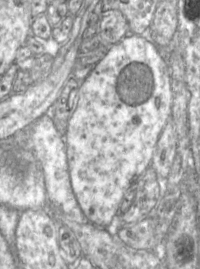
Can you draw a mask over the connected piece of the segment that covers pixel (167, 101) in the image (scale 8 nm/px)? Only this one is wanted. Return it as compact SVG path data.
M128 33L119 43L109 47L105 57L93 67L93 70L88 77L81 82L76 106L72 116L70 117L64 139L66 143L66 154L71 186L78 204L89 222L100 228L114 227L113 231L116 231L118 227L122 226L118 222L120 204L126 192L136 184L145 170L150 166L159 136L167 122L171 120L172 105L171 76L167 58L151 39L147 39L133 33Z

